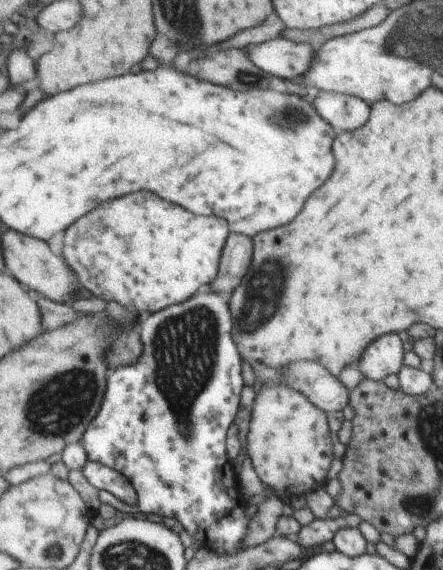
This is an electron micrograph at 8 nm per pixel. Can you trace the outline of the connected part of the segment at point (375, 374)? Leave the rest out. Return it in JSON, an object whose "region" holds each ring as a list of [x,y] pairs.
{"region":[[[397,334],[374,339],[360,355],[357,363],[360,374],[373,381],[382,381],[391,373],[397,374],[403,365],[403,348]]]}

